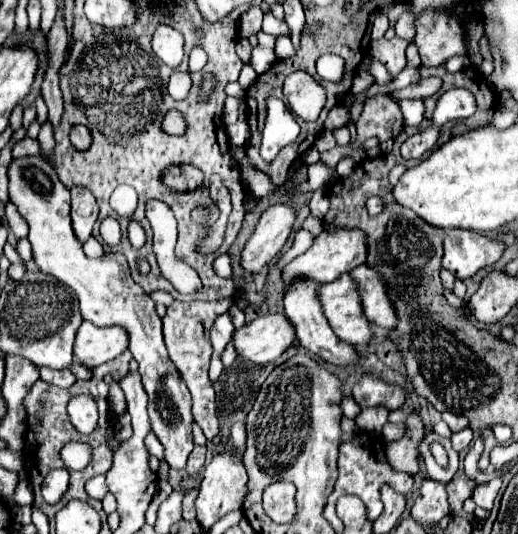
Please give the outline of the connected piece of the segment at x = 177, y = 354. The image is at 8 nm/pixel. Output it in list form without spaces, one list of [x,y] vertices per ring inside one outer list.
[[[176,301],[168,307],[166,317],[162,319],[164,323],[164,341],[166,349],[170,353],[170,359],[174,361],[176,369],[180,371],[184,383],[188,385],[192,393],[192,415],[194,421],[202,427],[206,439],[212,439],[218,435],[218,417],[216,417],[216,403],[214,403],[214,387],[208,377],[208,367],[210,367],[210,355],[212,355],[212,345],[210,345],[210,327],[216,317],[228,311],[232,301],[194,301],[194,307],[182,301]]]

